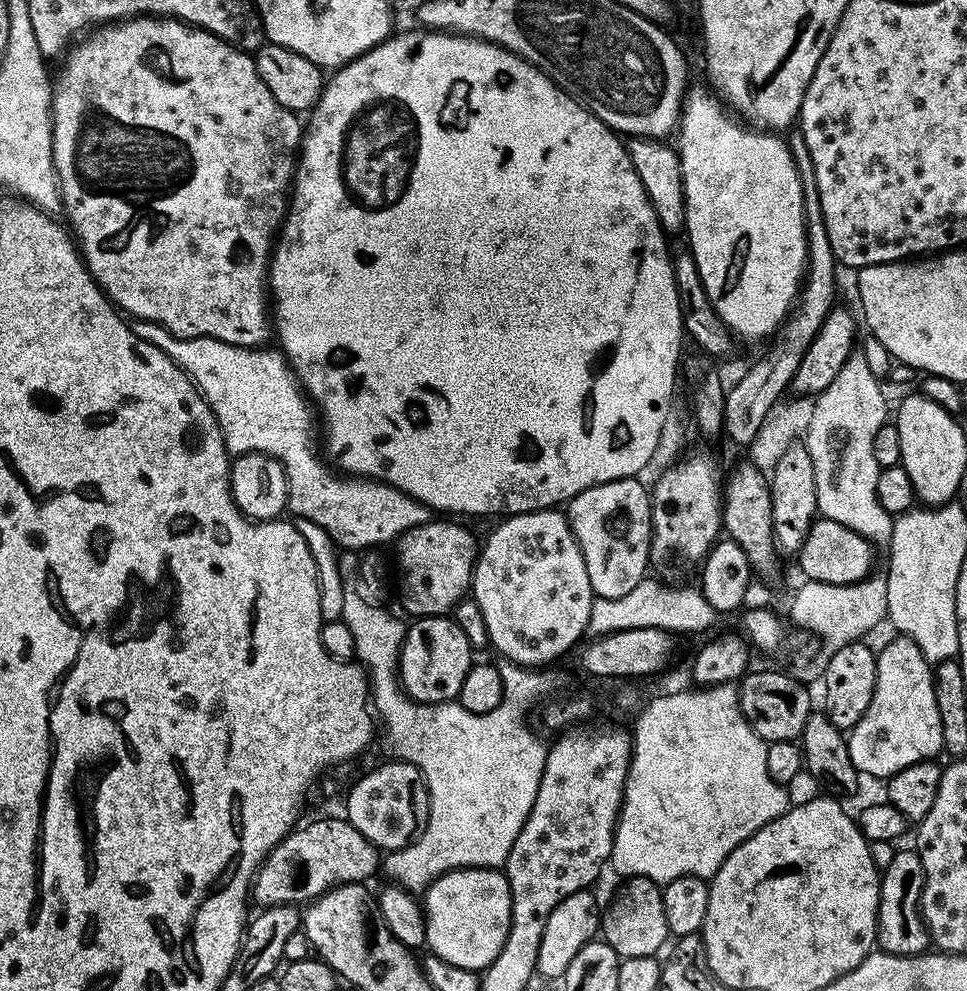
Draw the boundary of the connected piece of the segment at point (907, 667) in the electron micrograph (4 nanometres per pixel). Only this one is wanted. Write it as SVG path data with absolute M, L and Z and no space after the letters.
M893 635L893 640L876 652L876 681L874 698L866 706L866 714L847 733L850 761L858 772L874 774L887 781L888 777L914 766L914 762L936 760L944 752L942 742L942 718L938 718L938 702L934 698L934 668L918 650L909 636Z

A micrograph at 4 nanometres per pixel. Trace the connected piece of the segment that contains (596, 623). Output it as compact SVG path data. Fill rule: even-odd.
M645 578L642 582L638 582L638 586L634 586L634 590L622 594L622 598L602 598L597 596L590 606L588 632L593 637L605 636L618 630L634 630L635 628L661 628L673 634L679 634L679 632L704 632L715 620L718 620L718 614L714 610L714 606L710 606L710 602L706 602L703 591L699 587L692 587L665 586L655 578Z

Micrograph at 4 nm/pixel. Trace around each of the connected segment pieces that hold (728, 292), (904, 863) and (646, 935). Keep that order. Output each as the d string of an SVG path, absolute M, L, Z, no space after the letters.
M689 87L685 97L684 106L680 114L678 125L678 153L680 155L680 170L684 183L684 227L688 232L687 247L692 253L694 262L698 266L698 274L718 318L722 320L729 332L737 337L745 336L748 340L760 340L763 336L775 337L780 331L780 325L788 319L792 305L796 303L796 297L800 294L800 285L804 279L804 270L808 262L808 247L806 246L806 230L804 229L804 191L800 175L796 169L794 158L788 149L787 139L783 135L772 130L757 130L747 123L741 122L726 107L725 101L713 94L707 87Z
M898 850L880 877L880 905L876 919L876 944L879 951L895 956L918 956L929 951L928 928L920 913L923 889L922 858L914 850Z
M634 876L612 900L602 916L602 939L616 951L621 958L642 958L656 956L659 948L670 940L666 926L666 910L662 910L662 888L656 881L645 876Z

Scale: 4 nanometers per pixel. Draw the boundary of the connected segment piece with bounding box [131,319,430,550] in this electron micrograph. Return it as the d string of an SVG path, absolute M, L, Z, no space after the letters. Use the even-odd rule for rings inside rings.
M133 319L131 325L138 338L146 338L146 342L158 346L158 350L165 352L192 379L192 383L216 416L228 453L237 457L246 455L247 452L261 452L262 455L273 456L276 460L280 460L288 483L287 511L293 512L293 517L309 519L322 530L326 530L326 534L333 540L337 549L361 550L360 548L376 548L379 544L391 545L399 540L400 535L406 530L428 523L430 519L428 507L411 500L402 490L384 484L381 480L349 478L326 463L325 457L318 451L317 437L316 440L312 437L313 405L301 388L300 379L293 372L283 351L267 352L269 349L264 346L243 348L205 336L179 340L162 325L149 320Z

